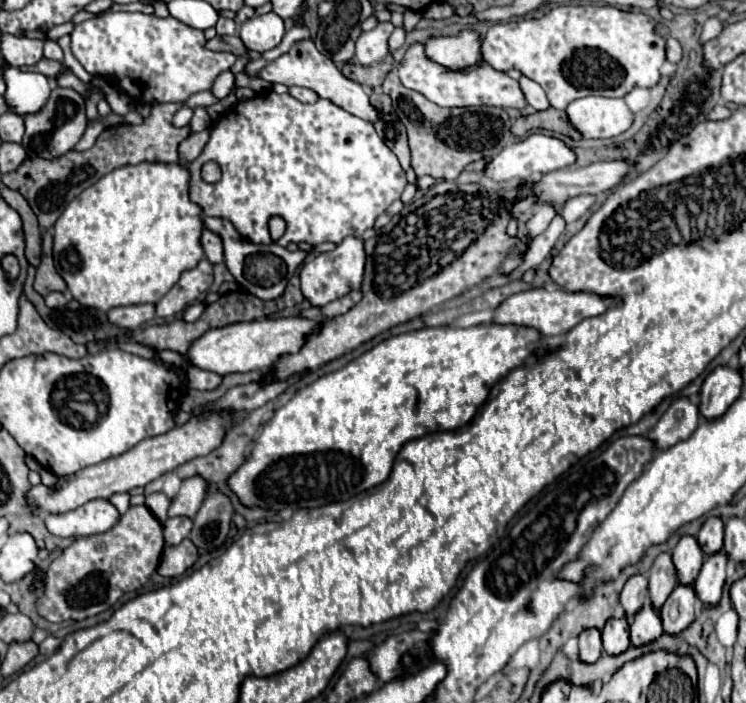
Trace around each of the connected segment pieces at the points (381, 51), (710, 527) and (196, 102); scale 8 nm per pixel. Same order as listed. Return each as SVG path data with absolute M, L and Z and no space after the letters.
M379 23L375 29L361 33L357 39L357 49L355 49L355 59L361 65L373 65L383 61L389 55L389 45L387 39L393 33L393 23Z
M709 517L701 531L697 533L697 541L703 547L705 555L717 553L723 549L723 519L721 517Z
M201 91L201 93L195 93L193 97L189 97L189 101L185 101L187 107L199 107L199 105L213 105L217 103L217 99L213 97L211 91Z

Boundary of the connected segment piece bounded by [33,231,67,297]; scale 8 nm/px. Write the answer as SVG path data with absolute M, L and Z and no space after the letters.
M43 231L43 253L41 253L41 263L37 267L37 275L35 275L35 291L39 295L47 295L51 291L65 291L67 285L65 281L57 275L55 265L53 265L53 255L51 255L51 245L53 245L53 237L51 233Z

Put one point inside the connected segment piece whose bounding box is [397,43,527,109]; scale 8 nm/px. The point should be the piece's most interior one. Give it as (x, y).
(484, 86)

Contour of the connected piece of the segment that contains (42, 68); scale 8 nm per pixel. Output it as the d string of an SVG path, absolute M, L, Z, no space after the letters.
M41 59L39 63L33 65L33 71L39 71L39 73L43 73L43 75L49 77L49 79L57 79L57 77L63 73L63 65L57 63L57 61Z

